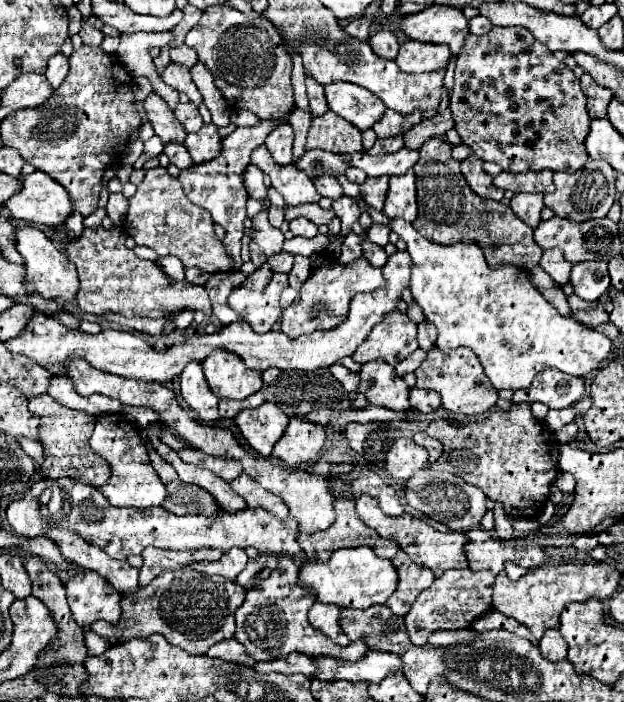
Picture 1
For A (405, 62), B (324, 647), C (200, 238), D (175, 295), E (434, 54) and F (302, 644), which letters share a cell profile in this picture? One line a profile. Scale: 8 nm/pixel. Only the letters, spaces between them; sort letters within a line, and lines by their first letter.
A E
B F
C
D

